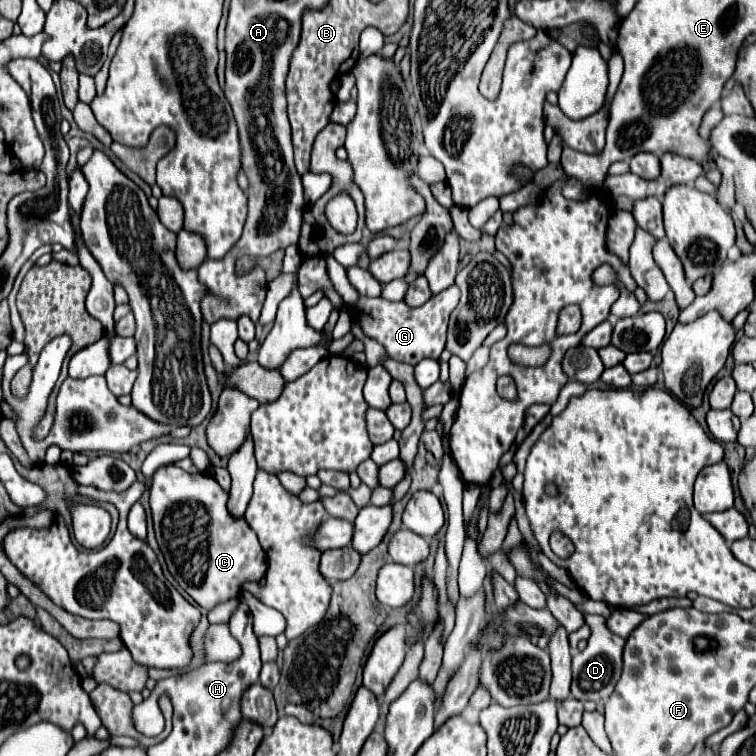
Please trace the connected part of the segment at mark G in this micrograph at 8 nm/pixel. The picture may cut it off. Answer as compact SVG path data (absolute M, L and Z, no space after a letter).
M457 285L445 289L443 293L431 297L421 307L407 307L405 301L391 303L387 299L371 299L371 297L359 297L355 305L349 307L349 315L353 323L361 327L361 331L369 337L381 343L391 359L415 365L421 359L439 359L441 351L445 349L445 333L451 311L459 303L459 289Z

